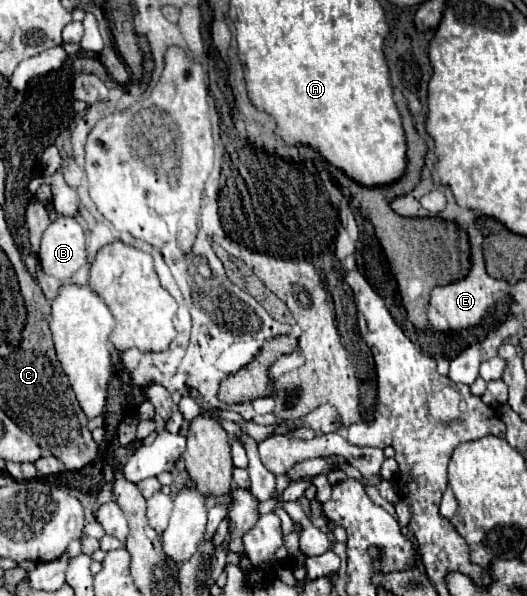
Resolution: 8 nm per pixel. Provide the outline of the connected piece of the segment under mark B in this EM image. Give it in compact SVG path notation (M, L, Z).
M58 217L46 227L40 245L40 263L44 273L60 281L68 281L80 267L90 263L86 235L78 219Z

